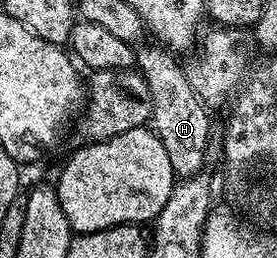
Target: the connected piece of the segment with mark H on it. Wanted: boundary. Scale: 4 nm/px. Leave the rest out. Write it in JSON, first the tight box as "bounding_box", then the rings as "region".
{"bounding_box":[136,44,210,178],"region":[[[143,44],[136,53],[136,69],[148,83],[152,99],[150,121],[160,143],[164,143],[164,152],[172,163],[175,178],[197,177],[203,172],[202,164],[206,161],[206,148],[210,145],[210,117],[207,106],[192,91],[188,83],[185,68],[173,58],[171,52],[157,44]]]}

